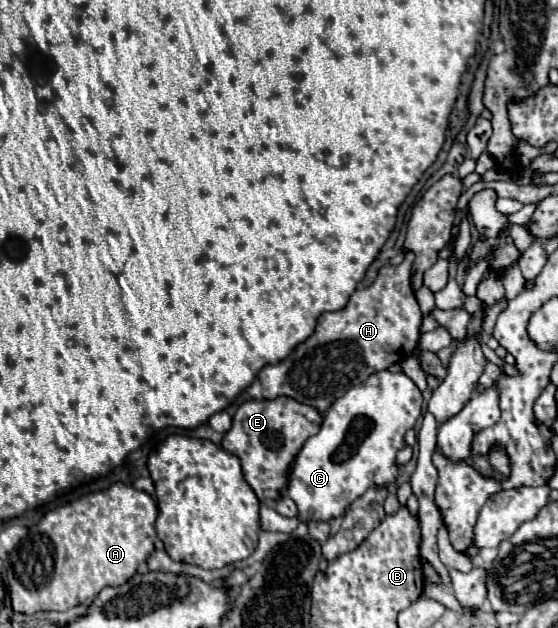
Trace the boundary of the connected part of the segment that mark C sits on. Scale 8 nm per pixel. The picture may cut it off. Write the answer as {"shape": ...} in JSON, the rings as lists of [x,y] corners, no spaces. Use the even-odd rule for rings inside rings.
{"shape":[[[388,369],[370,375],[364,383],[348,389],[324,415],[324,423],[320,431],[310,437],[302,451],[296,455],[292,465],[292,475],[288,481],[288,495],[294,499],[298,507],[298,517],[308,521],[330,521],[338,515],[344,515],[352,501],[366,493],[372,485],[392,485],[398,475],[398,467],[394,465],[396,453],[404,447],[404,435],[412,429],[422,415],[422,393],[406,377],[402,371],[392,373]]]}

